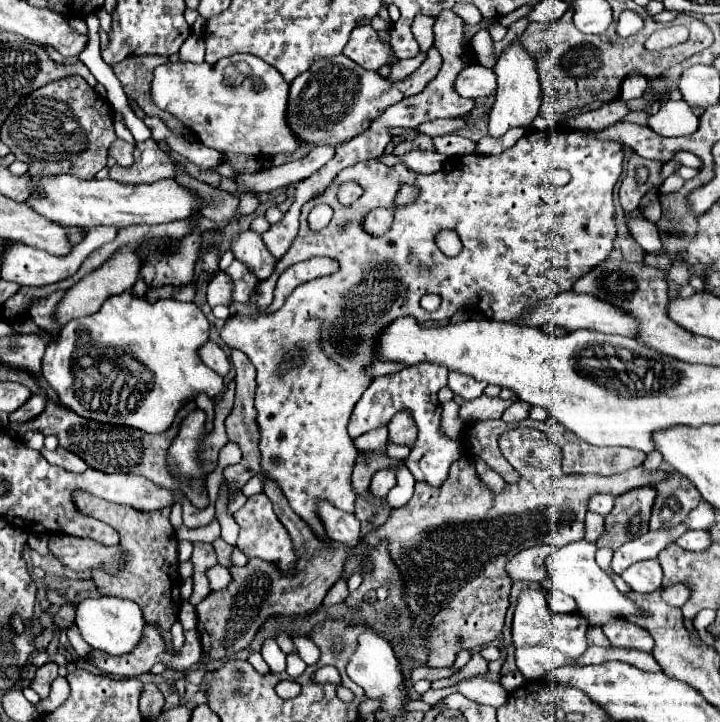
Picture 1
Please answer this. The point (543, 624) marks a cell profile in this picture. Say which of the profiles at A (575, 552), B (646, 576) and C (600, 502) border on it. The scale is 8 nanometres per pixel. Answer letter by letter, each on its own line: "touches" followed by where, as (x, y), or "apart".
A: touches (585, 618)
B: apart
C: apart

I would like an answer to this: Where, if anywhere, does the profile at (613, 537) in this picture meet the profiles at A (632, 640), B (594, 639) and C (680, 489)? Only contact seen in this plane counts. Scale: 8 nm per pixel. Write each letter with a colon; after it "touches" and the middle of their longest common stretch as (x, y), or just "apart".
A: apart
B: apart
C: touches (652, 505)

